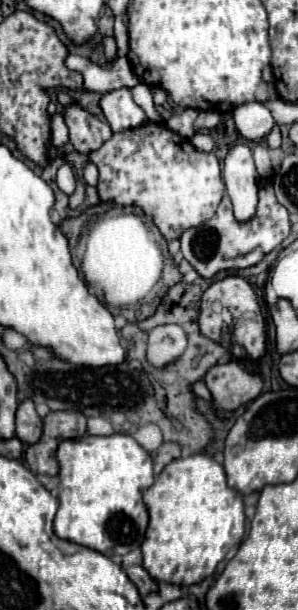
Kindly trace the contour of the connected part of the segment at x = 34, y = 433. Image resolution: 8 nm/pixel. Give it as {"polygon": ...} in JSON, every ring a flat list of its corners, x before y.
{"polygon":[[20,402,16,412,16,438,24,444,36,444,42,436,42,418,34,410,34,402]]}

